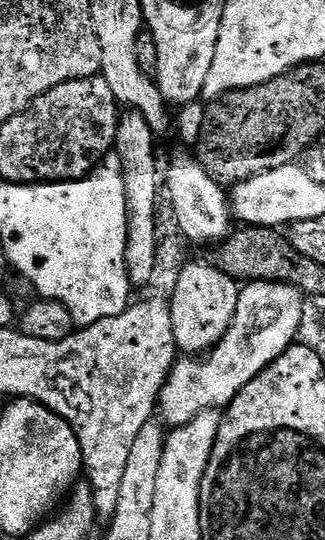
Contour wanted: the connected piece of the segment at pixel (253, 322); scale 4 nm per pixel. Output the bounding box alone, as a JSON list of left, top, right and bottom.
[158,281,304,427]

